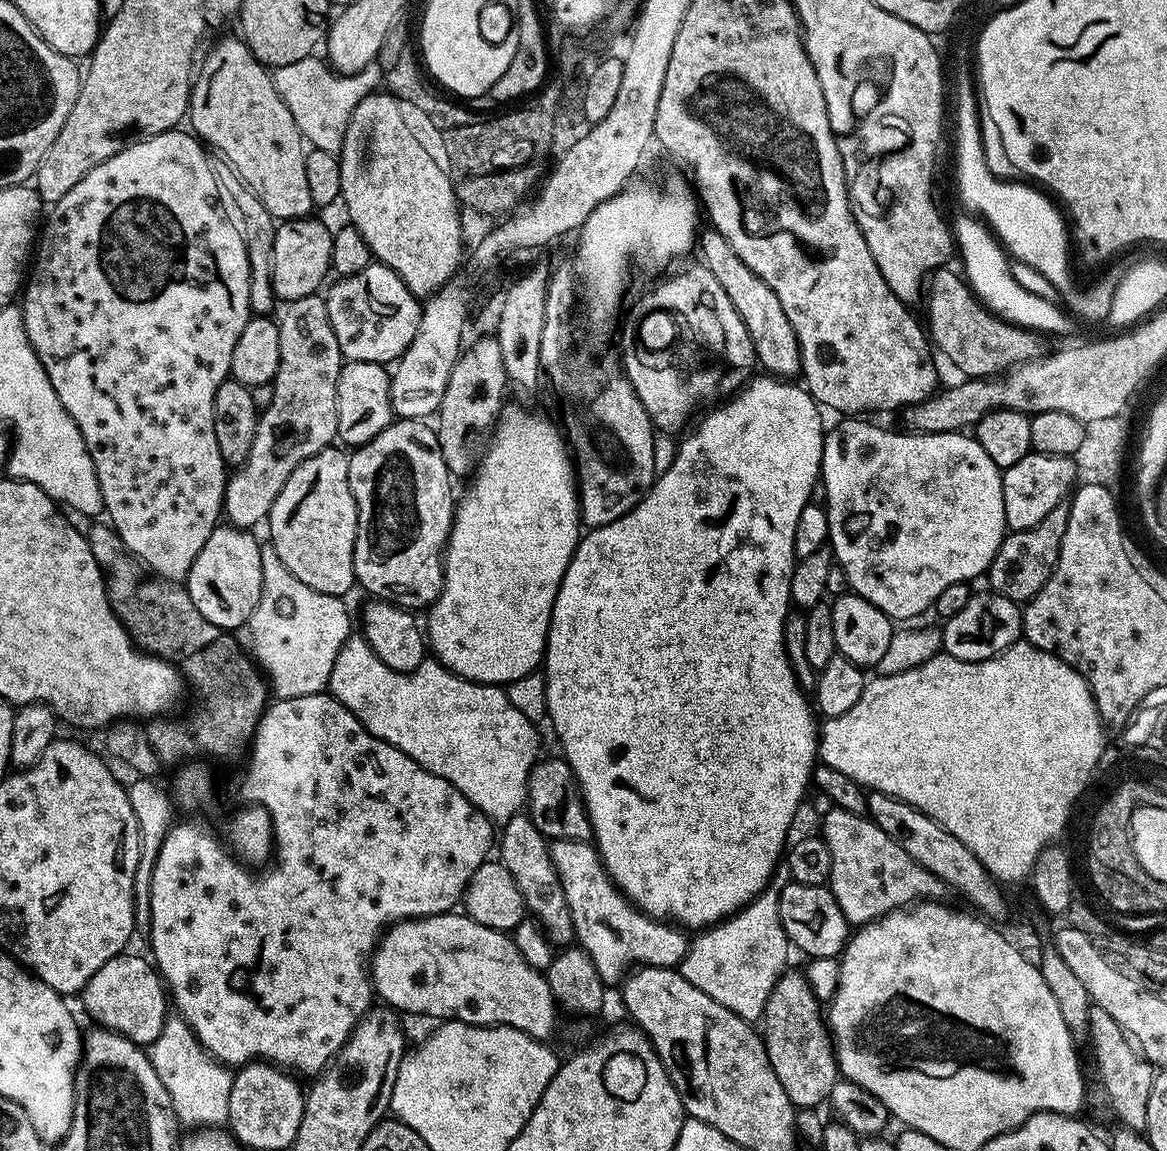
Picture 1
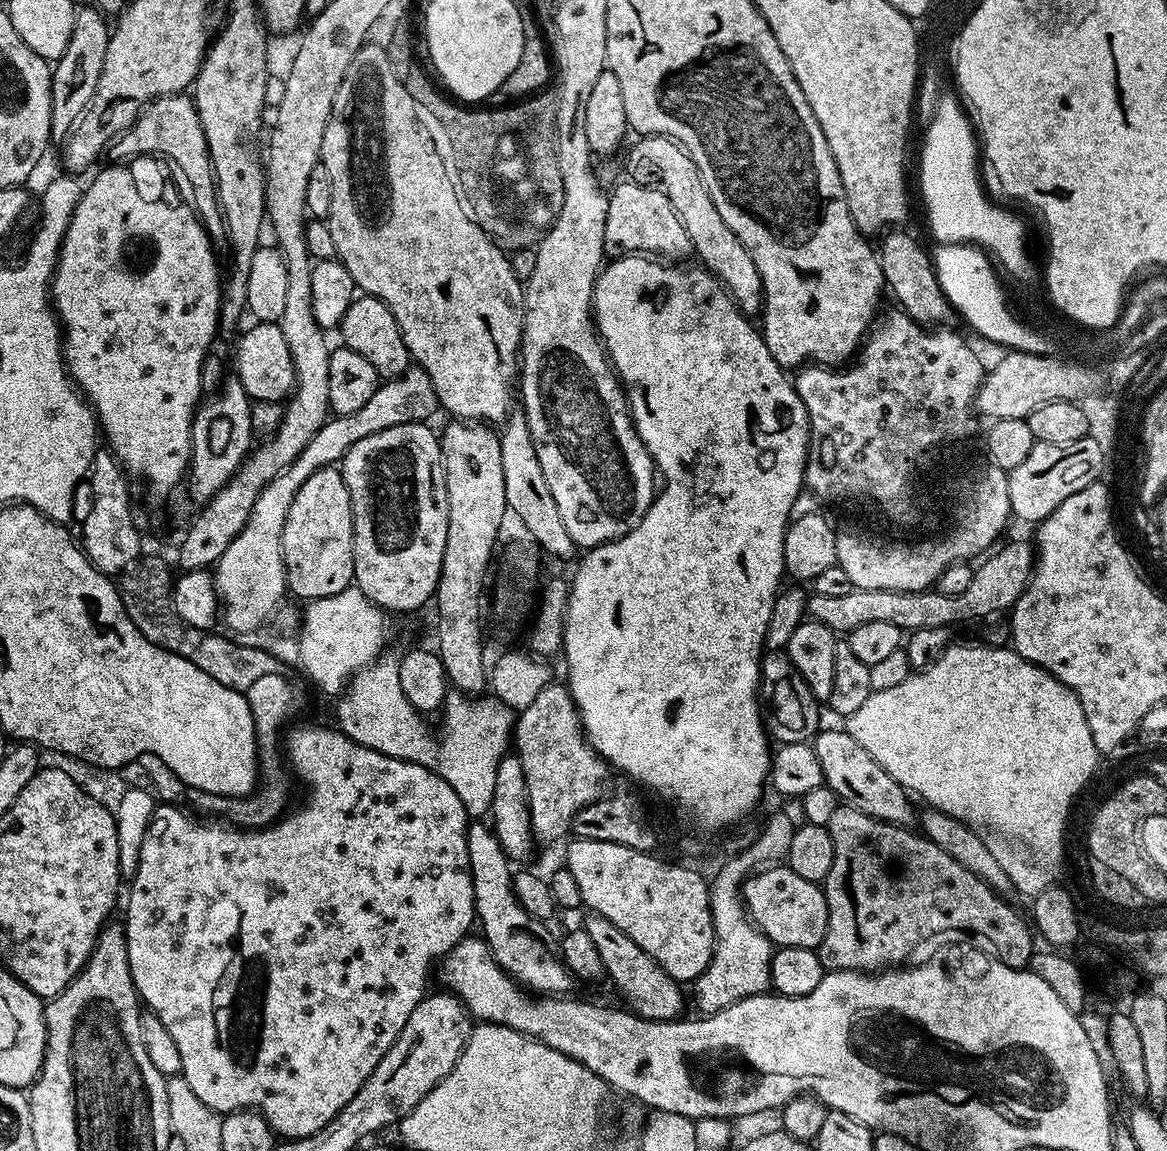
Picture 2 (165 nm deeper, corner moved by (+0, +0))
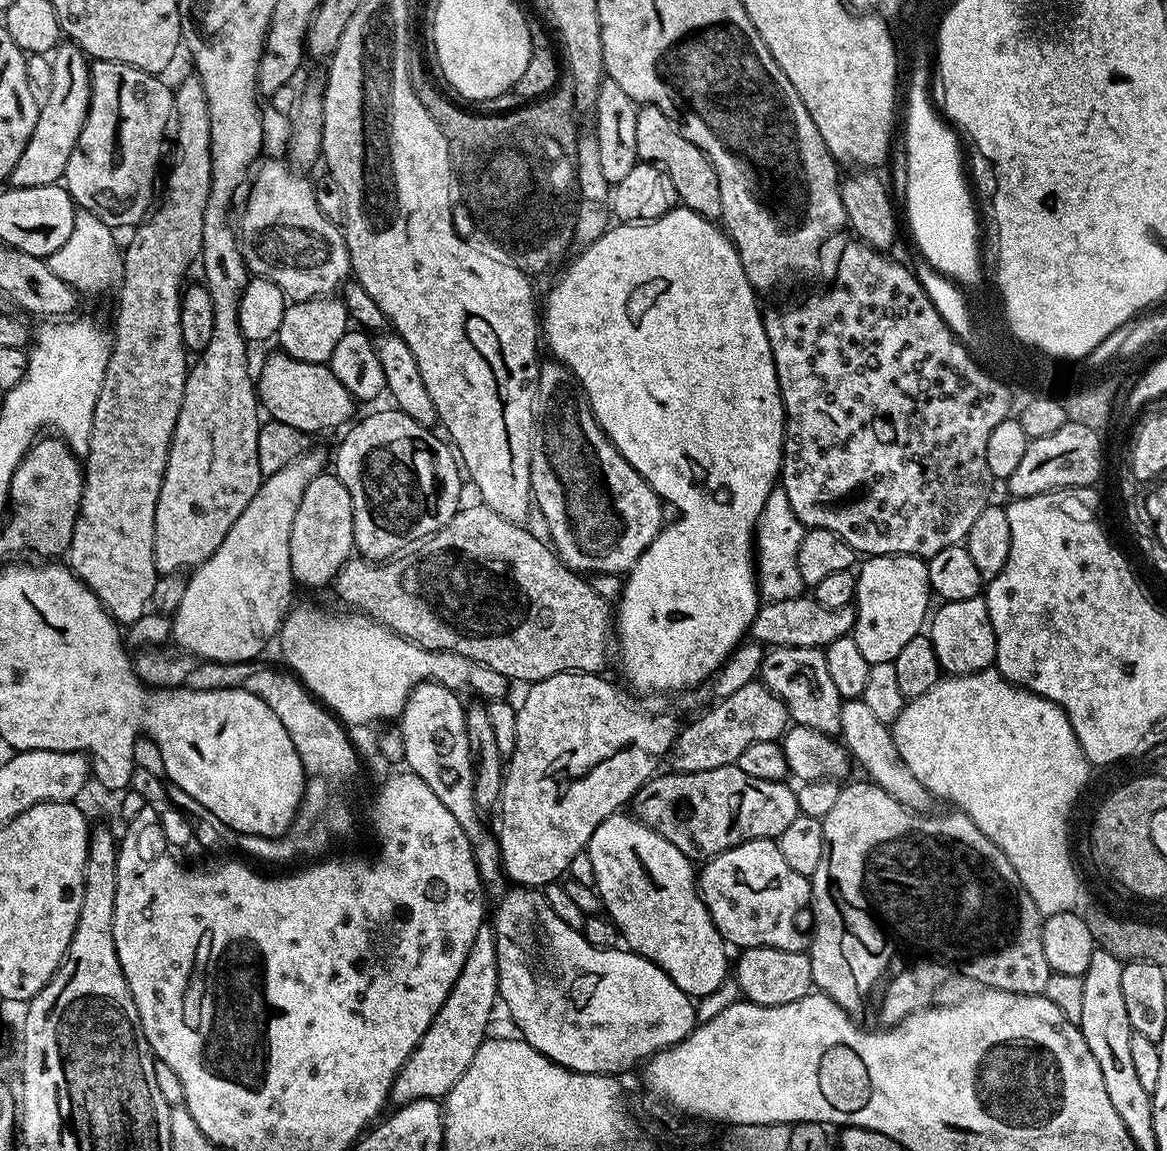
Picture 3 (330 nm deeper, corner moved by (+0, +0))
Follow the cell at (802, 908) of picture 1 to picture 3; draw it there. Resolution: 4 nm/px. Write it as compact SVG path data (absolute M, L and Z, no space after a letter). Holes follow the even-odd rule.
M748 840L744 844L713 856L699 869L698 887L714 926L729 945L737 944L737 949L740 950L777 948L791 952L802 952L809 947L809 933L803 932L796 925L796 919L799 918L803 908L805 911L809 907L812 886L809 877L798 874L798 870L790 870L786 858L782 858L782 850L776 840Z

